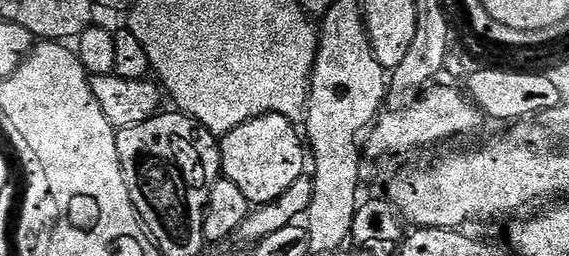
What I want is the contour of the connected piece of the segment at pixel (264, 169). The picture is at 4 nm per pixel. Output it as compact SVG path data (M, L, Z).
M269 113L221 134L221 176L236 183L251 206L267 205L272 203L272 199L280 199L280 195L284 195L284 191L288 191L288 187L307 172L308 149L299 126L297 129L294 125L297 124L291 118Z

